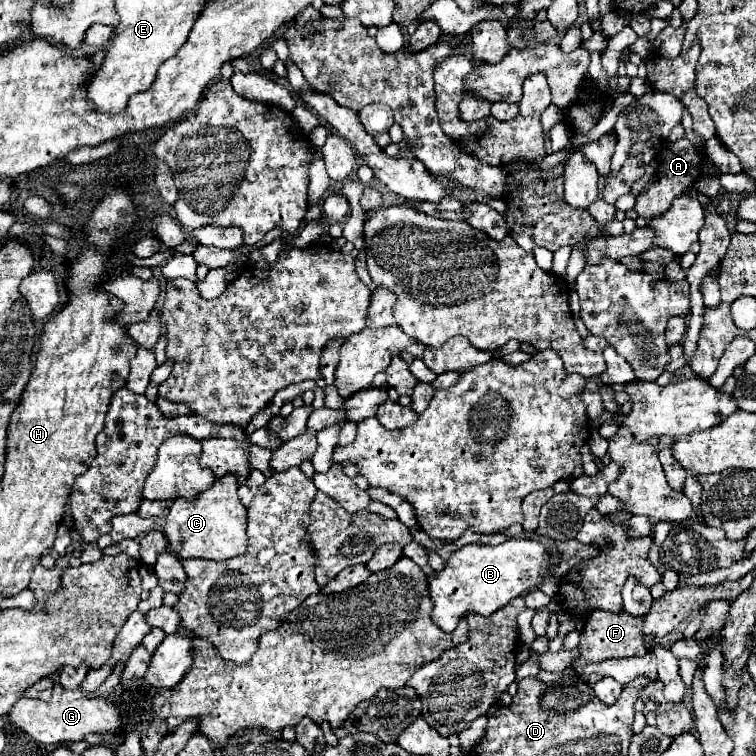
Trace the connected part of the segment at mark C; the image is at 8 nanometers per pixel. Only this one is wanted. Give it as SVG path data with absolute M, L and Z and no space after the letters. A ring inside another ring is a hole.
M224 475L214 481L212 487L198 493L192 499L176 499L166 517L166 539L172 551L182 557L200 557L200 559L230 559L246 553L246 507L238 497L238 481L234 475Z

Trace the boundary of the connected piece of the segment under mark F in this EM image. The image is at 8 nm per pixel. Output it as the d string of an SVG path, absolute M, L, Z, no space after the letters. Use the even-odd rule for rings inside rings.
M592 611L586 619L586 627L582 631L582 641L580 641L580 657L576 659L576 663L572 663L572 667L576 671L582 671L582 667L590 661L602 661L604 657L642 657L644 653L648 653L648 649L644 647L644 637L642 637L642 623L644 617L634 617L628 615L626 611L622 613L610 613L610 611Z

